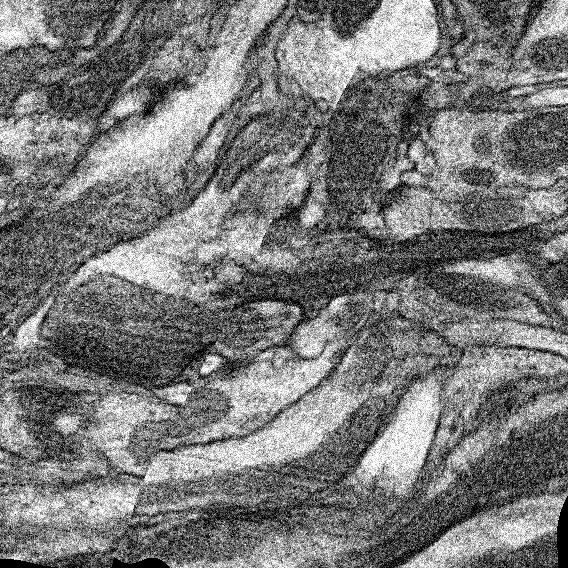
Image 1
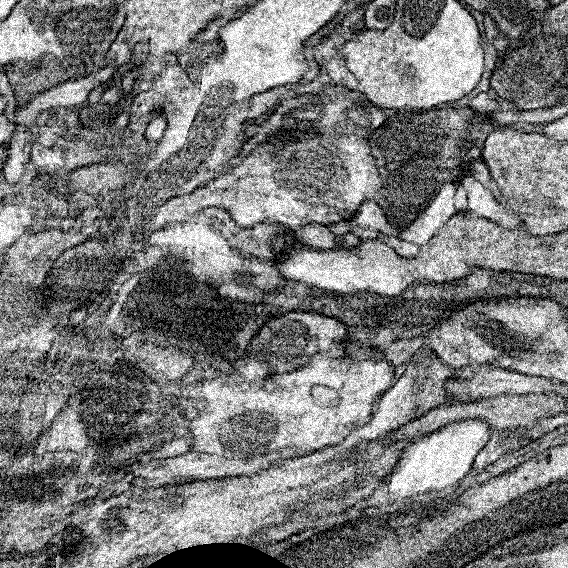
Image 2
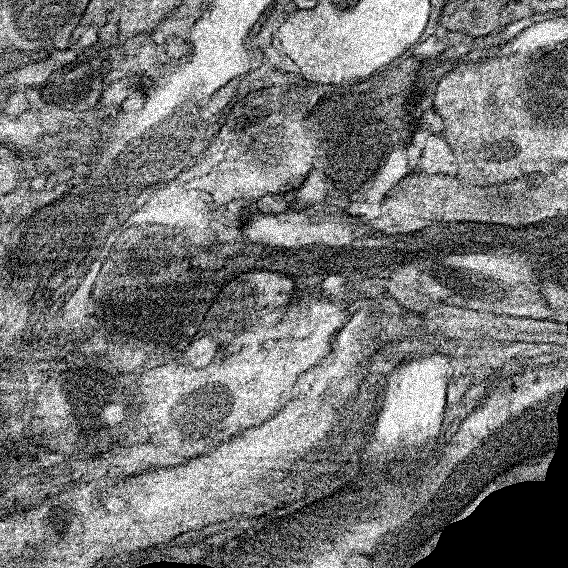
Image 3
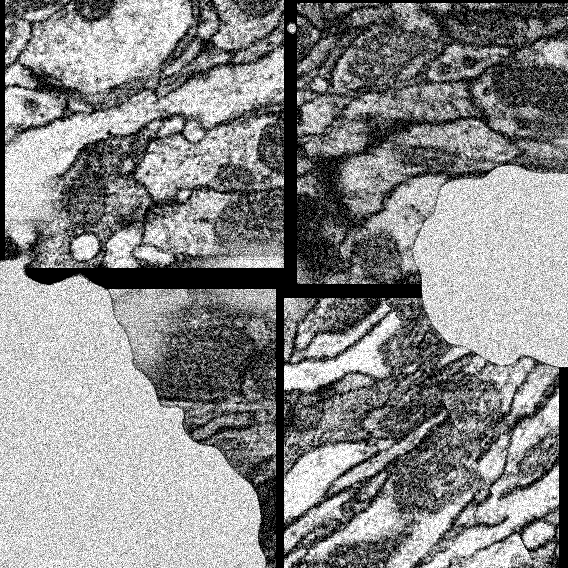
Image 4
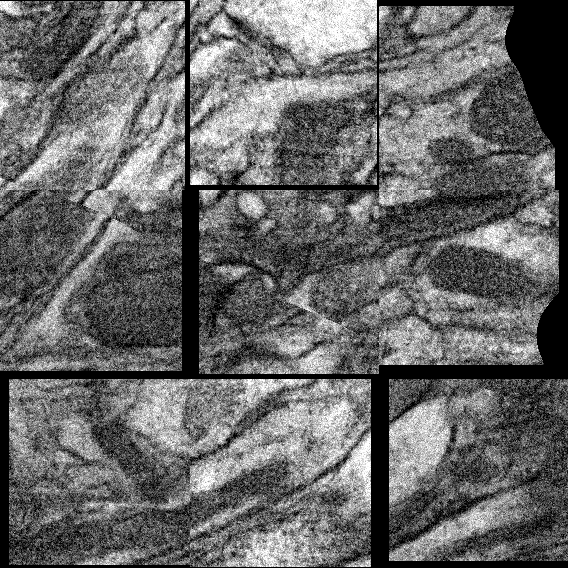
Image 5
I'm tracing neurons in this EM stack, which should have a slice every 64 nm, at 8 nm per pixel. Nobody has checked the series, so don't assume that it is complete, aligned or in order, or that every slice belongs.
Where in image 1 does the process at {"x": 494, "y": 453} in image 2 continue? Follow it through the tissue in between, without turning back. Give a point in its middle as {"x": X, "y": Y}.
{"x": 448, "y": 423}

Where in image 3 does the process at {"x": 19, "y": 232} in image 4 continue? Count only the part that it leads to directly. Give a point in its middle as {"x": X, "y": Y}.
{"x": 314, "y": 189}

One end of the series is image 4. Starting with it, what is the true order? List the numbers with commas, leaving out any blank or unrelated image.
4, 5, 1, 3, 2

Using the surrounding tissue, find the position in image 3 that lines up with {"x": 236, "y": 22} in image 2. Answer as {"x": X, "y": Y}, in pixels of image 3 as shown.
{"x": 201, "y": 20}

